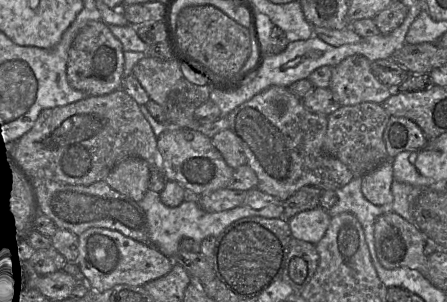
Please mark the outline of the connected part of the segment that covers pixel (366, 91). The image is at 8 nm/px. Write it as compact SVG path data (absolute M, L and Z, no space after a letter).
M352 55L333 66L329 89L341 106L363 102L382 104L393 90L372 73L371 62L361 55Z

